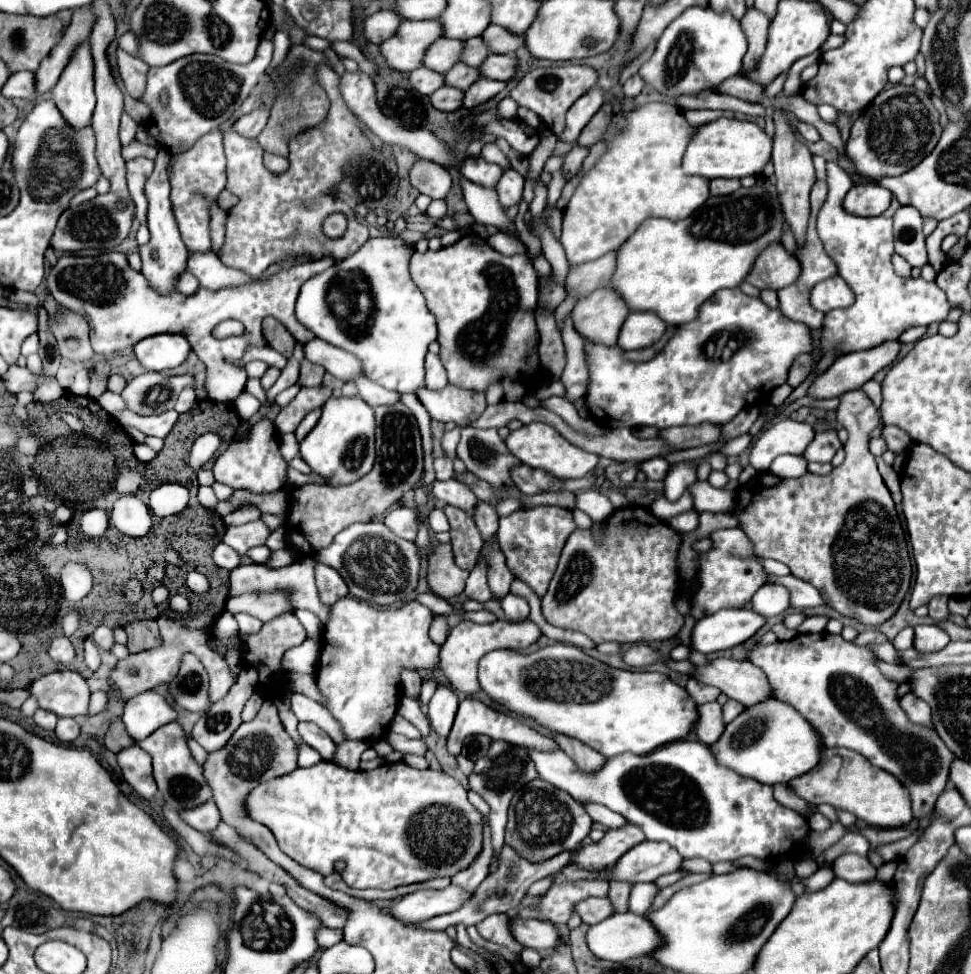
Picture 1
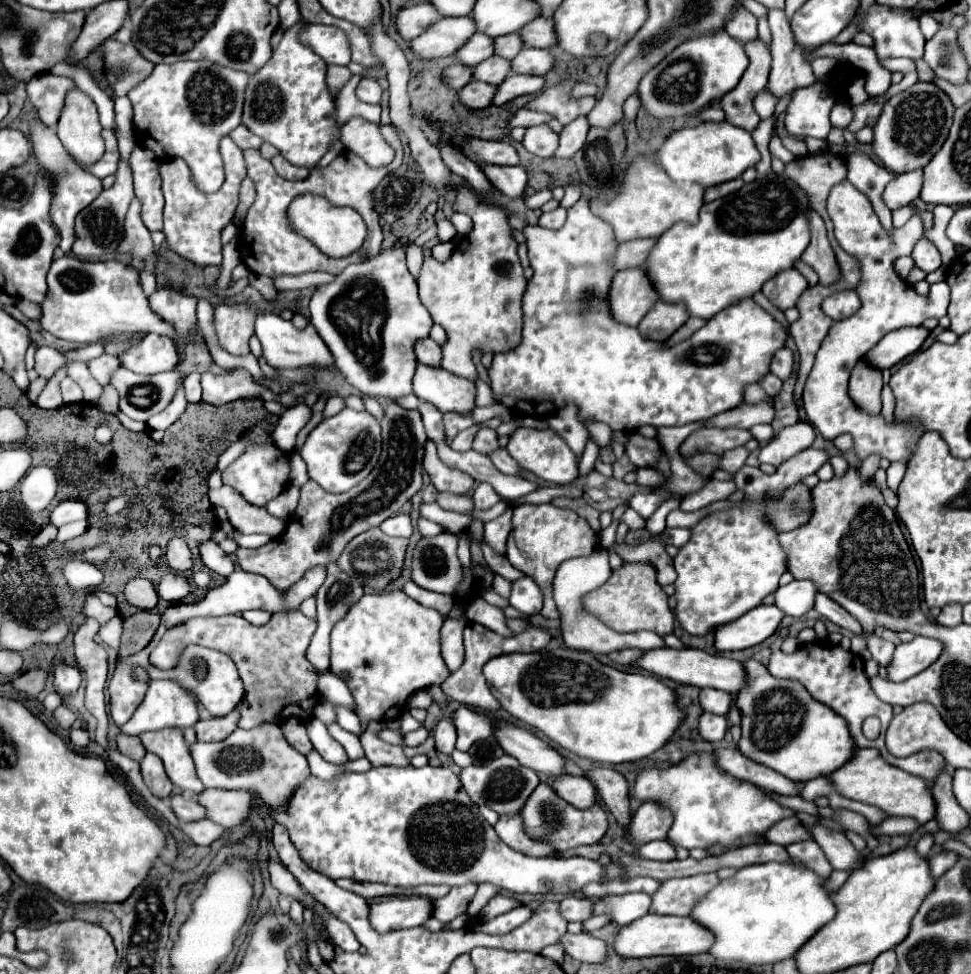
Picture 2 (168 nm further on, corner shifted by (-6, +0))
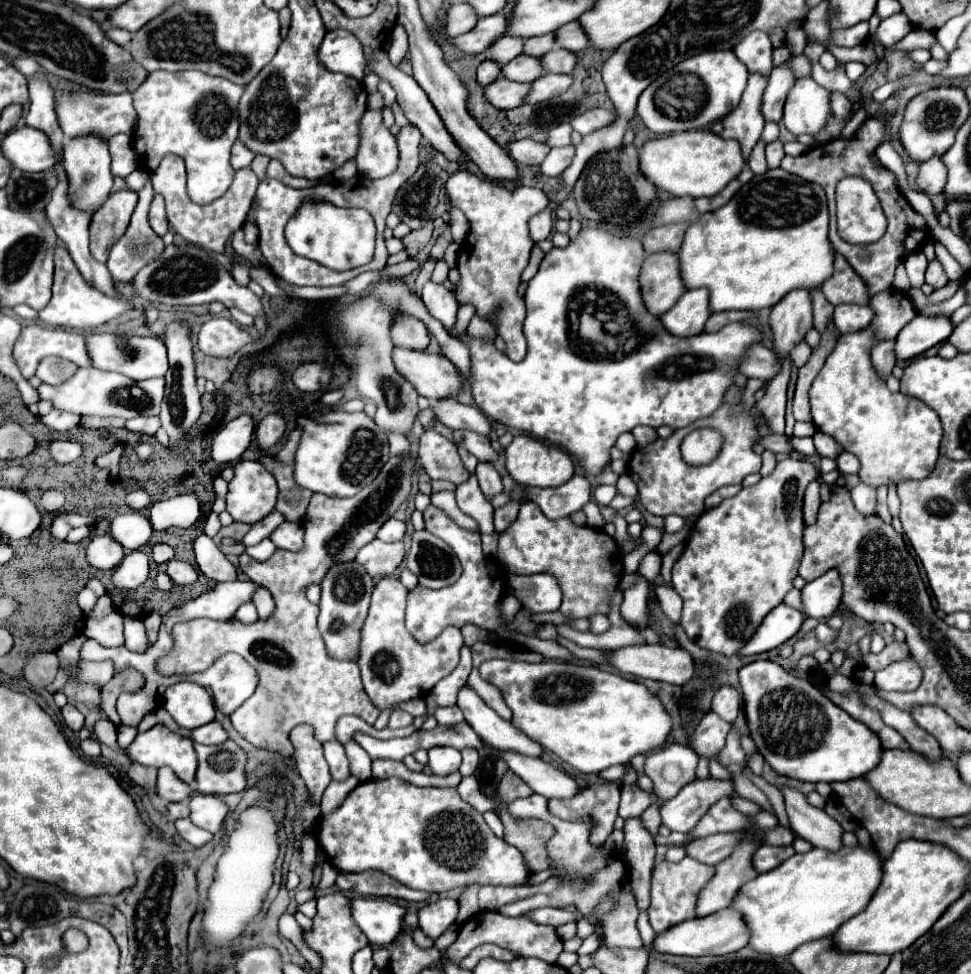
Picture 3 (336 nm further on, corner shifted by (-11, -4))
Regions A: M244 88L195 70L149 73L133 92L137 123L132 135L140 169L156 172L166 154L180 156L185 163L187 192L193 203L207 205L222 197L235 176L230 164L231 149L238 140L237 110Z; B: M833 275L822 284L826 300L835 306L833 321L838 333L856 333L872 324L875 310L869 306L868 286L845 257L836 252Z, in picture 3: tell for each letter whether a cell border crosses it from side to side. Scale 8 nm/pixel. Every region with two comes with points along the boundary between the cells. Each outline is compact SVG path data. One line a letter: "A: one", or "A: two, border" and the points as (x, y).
A: one
B: two, border (835, 306), (841, 303), (868, 306)

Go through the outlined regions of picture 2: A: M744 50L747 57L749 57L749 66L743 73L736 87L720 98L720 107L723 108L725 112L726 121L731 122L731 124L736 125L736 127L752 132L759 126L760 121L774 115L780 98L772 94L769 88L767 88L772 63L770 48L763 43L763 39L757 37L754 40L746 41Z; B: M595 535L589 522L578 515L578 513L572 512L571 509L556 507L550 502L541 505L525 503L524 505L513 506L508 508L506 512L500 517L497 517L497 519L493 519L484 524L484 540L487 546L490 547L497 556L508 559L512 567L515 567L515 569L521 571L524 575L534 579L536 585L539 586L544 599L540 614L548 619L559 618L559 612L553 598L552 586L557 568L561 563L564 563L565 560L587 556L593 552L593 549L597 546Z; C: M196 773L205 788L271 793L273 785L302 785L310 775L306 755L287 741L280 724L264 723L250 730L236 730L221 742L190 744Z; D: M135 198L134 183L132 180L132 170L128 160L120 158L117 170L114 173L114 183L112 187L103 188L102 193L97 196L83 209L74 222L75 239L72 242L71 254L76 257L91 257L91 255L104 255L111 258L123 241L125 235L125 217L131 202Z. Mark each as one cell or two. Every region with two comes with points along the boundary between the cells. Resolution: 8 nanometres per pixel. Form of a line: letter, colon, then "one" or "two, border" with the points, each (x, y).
A: two, border (766, 88), (763, 88), (752, 99), (752, 107), (762, 119)
B: two, border (511, 507), (511, 527), (506, 540), (506, 557)
C: one
D: one

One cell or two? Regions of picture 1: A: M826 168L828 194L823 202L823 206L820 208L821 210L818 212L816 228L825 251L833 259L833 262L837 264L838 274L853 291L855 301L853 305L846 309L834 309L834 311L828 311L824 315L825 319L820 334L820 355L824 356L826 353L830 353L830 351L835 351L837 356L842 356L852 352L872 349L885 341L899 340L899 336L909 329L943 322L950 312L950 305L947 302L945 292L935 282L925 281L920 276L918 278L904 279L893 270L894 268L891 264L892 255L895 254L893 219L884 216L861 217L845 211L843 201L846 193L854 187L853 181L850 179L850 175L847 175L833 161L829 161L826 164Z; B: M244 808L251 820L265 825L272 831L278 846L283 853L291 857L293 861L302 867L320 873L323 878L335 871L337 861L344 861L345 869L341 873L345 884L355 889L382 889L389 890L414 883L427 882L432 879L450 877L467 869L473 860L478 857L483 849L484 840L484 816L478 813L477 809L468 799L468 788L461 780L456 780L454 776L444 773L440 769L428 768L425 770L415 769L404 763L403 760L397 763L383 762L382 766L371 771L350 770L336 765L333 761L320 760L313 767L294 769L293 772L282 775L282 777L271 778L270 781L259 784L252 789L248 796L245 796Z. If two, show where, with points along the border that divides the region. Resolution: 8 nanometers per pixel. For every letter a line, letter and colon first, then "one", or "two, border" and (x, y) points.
A: one
B: one

